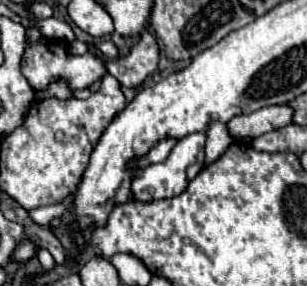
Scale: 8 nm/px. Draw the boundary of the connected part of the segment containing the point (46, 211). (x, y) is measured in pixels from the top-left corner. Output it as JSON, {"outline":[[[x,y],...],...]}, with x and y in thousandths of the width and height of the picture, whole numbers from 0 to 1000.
{"outline":[[[225,682],[205,710],[160,717],[160,724],[134,724],[134,731],[107,731],[94,752],[101,752],[101,766],[114,766],[127,787],[153,787],[166,766],[179,766],[179,759],[192,759],[199,745],[231,738],[231,731],[238,731],[238,682]]]}

